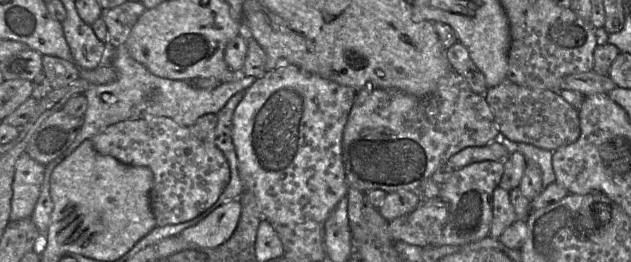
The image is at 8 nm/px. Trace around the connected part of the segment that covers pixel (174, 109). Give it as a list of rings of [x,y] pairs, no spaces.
[[[125,45],[116,47],[111,65],[117,71],[117,79],[108,84],[90,85],[83,93],[88,104],[81,128],[67,150],[45,166],[44,181],[31,217],[42,234],[49,227],[53,210],[50,195],[51,174],[54,168],[84,140],[91,139],[111,124],[141,116],[168,117],[182,126],[191,126],[202,115],[208,113],[217,114],[235,93],[245,91],[256,80],[254,76],[240,75],[232,81],[219,83],[212,89],[200,89],[190,81],[168,79],[154,75],[130,55]]]

